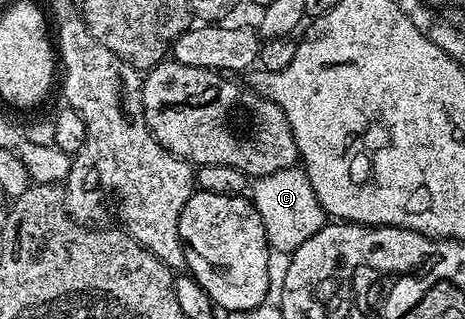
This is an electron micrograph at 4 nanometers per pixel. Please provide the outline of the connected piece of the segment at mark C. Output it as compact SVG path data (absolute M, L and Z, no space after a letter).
M290 166L281 172L254 179L249 197L261 216L261 224L265 224L267 245L276 255L290 256L309 240L309 236L317 236L317 232L328 225L329 215L317 200L317 192L313 192L313 184L309 184L309 176L302 168Z

